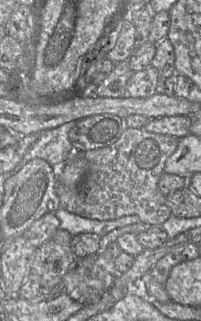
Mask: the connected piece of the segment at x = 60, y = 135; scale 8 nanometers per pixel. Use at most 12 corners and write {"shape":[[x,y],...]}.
{"shape":[[76,121],[39,133],[17,170],[33,159],[58,169],[73,153]]}

